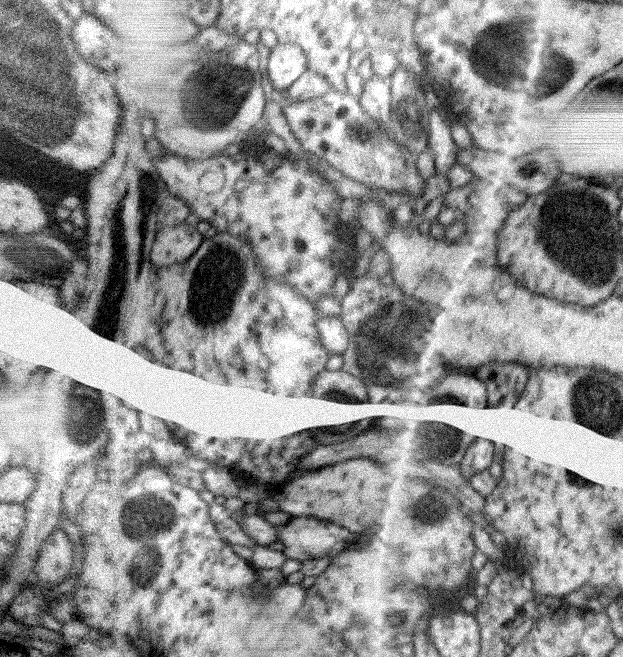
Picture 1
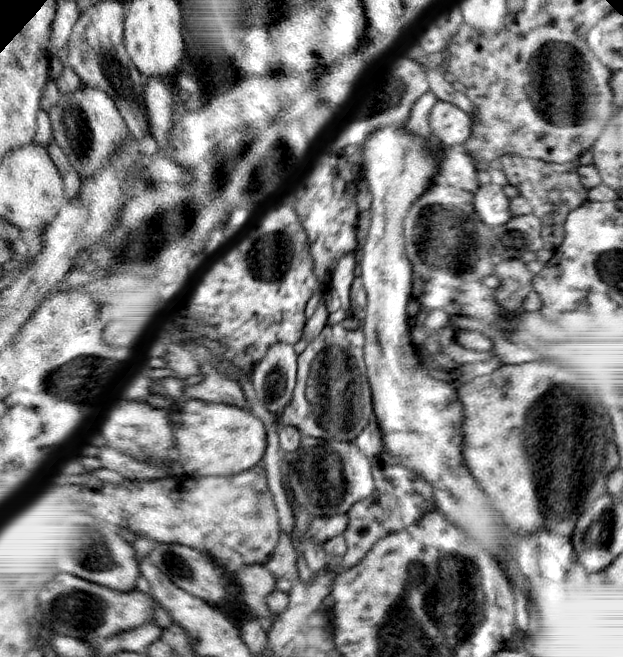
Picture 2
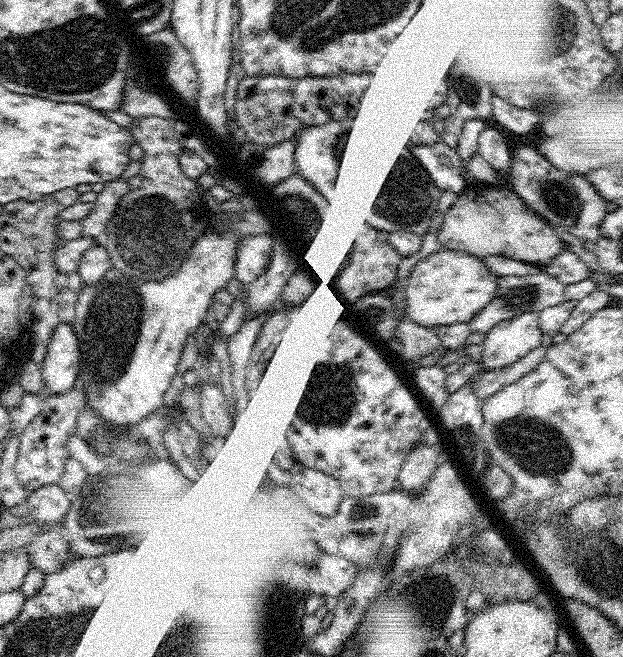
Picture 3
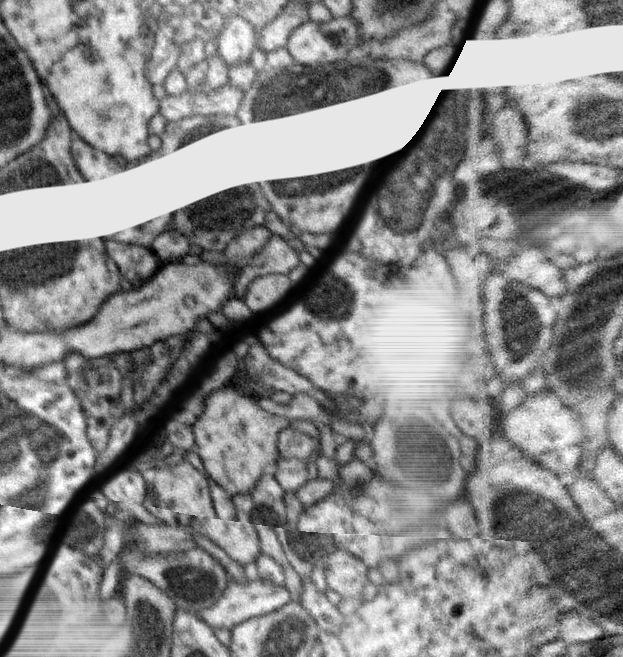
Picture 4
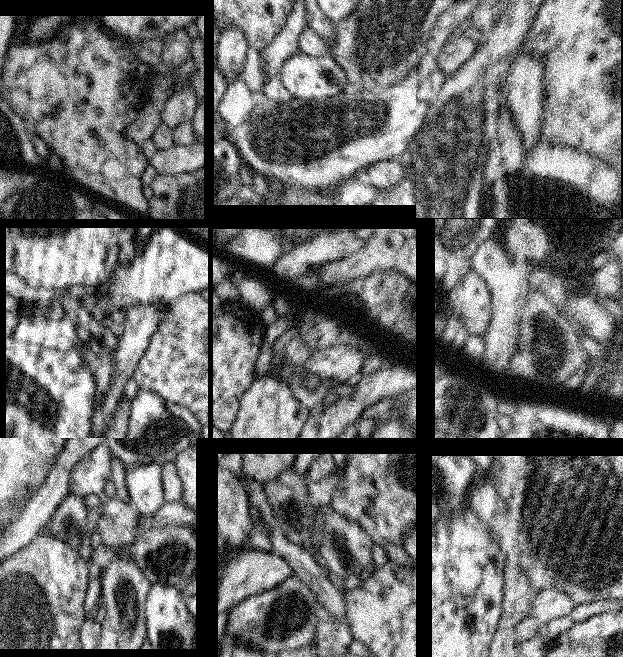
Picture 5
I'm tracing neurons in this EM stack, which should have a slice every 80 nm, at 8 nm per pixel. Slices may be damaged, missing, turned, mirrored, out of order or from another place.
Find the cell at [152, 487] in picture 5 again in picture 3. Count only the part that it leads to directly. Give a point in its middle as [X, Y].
[442, 164]

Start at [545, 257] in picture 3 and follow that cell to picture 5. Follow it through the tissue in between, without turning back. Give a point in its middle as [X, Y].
[226, 506]

